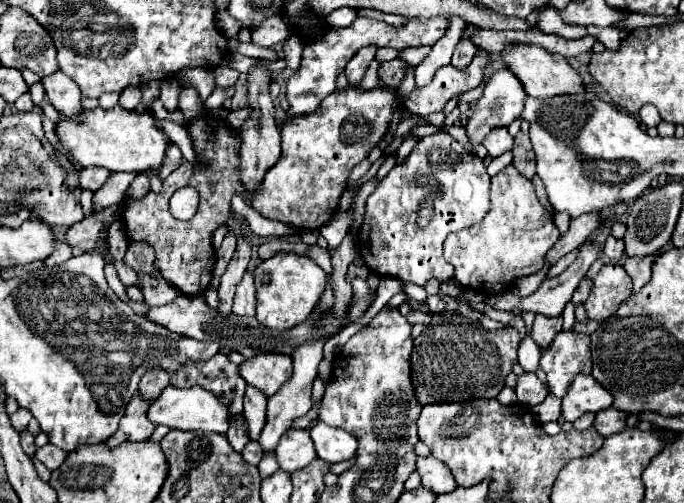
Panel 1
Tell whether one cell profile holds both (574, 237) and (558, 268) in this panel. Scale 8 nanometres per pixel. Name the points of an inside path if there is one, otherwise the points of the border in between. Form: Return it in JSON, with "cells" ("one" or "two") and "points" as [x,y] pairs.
{"cells":"two","points":[[551,265],[554,265],[561,257],[568,255],[571,251],[574,251],[577,247],[581,246]]}

